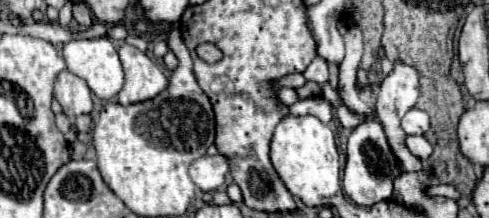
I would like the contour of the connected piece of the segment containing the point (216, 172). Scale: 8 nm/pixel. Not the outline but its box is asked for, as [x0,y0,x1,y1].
[189,154,229,192]

